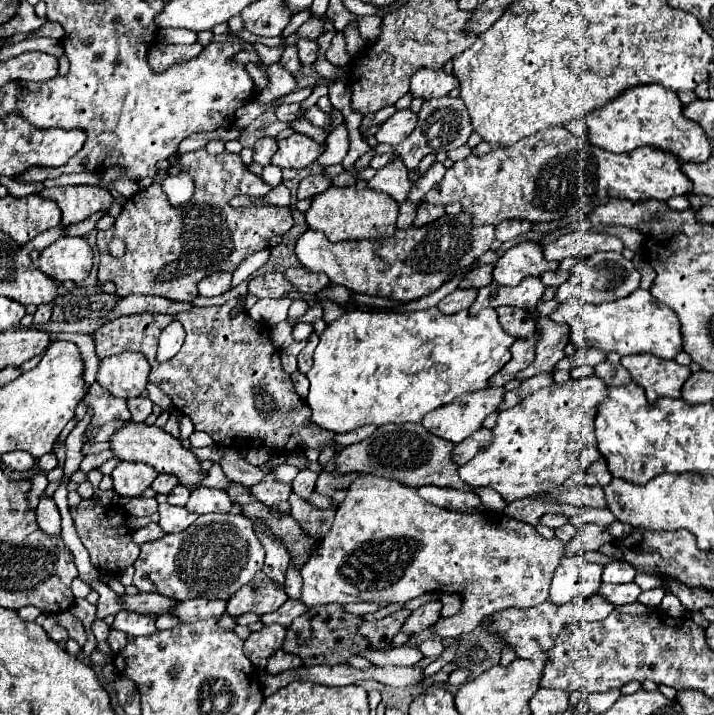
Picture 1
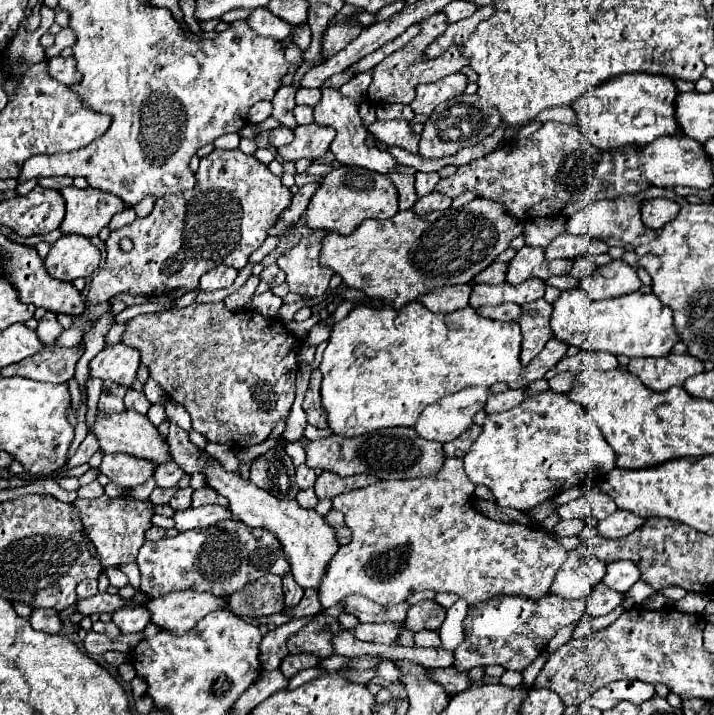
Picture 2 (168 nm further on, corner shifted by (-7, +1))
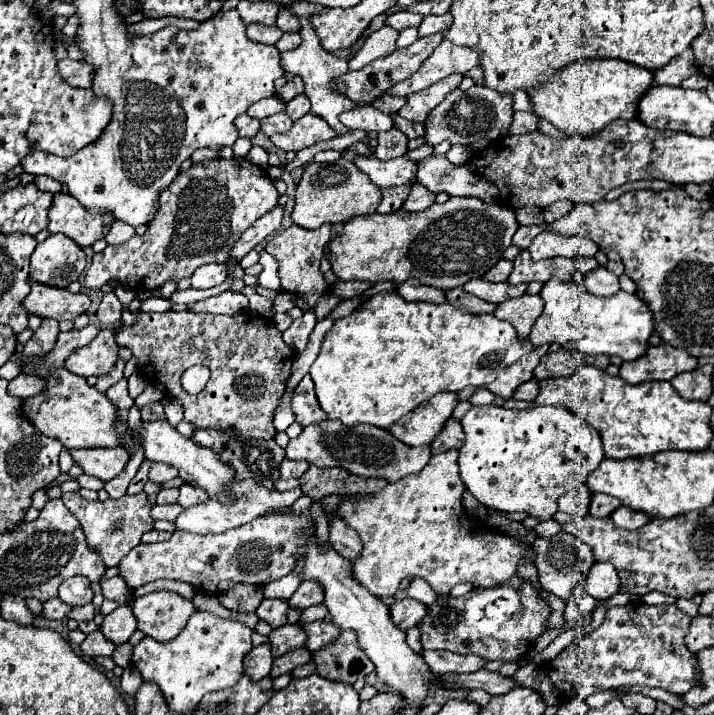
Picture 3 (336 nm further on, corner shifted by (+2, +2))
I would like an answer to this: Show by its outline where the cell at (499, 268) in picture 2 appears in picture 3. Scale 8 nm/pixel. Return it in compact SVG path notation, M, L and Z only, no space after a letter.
M501 260L501 262L497 262L497 264L485 274L485 278L487 278L489 282L505 282L505 280L509 278L511 270L513 270L513 262L511 262L511 260Z

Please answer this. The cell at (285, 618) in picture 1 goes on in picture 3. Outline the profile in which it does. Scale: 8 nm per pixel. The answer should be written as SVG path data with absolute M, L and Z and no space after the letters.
M303 580L301 586L295 590L295 594L289 600L289 606L297 606L301 610L313 606L313 604L321 604L325 600L323 588L319 582L313 580Z

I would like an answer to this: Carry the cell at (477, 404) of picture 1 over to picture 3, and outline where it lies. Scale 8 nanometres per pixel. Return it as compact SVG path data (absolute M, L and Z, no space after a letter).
M437 394L419 406L419 410L405 414L405 418L399 418L399 422L391 424L389 432L407 446L429 444L431 438L435 438L435 434L439 434L443 428L443 422L453 414L455 406L457 394Z

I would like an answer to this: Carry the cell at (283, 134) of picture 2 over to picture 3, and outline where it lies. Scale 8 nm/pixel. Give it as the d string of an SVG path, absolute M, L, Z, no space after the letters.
M279 112L275 116L267 116L261 120L261 130L267 134L267 136L273 136L275 132L283 132L283 130L289 130L293 124L293 120L285 114L285 112Z

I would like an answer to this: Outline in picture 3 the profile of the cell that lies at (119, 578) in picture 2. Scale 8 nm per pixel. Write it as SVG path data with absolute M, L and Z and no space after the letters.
M121 576L101 580L101 588L103 588L103 596L109 600L115 600L119 604L129 604L131 600L131 588L125 584Z

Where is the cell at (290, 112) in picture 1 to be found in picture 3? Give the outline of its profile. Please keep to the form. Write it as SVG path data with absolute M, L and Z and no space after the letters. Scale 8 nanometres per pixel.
M297 94L291 102L287 102L287 108L285 112L289 114L291 120L299 120L301 116L305 116L309 112L309 102L307 102L307 96L305 94Z

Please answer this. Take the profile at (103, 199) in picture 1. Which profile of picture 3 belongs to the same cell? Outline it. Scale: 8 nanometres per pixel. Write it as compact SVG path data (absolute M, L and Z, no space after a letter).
M55 194L49 208L49 232L61 232L75 240L81 248L101 240L113 224L111 214L87 214L71 194Z

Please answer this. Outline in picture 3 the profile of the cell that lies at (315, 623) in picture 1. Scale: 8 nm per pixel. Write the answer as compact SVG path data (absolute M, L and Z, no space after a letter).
M285 624L281 628L275 628L269 634L271 654L273 654L273 658L279 658L295 648L305 646L305 640L307 640L307 636L303 634L303 630L297 624Z

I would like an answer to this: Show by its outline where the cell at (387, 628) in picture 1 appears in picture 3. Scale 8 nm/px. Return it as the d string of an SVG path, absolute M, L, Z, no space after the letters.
M343 630L337 640L313 652L313 662L317 666L315 674L347 684L353 684L357 678L365 678L375 670L369 656L361 656L353 630Z

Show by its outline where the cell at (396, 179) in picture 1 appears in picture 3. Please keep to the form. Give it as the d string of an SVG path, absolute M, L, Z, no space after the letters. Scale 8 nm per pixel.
M393 186L393 188L381 190L383 198L381 198L381 204L379 204L377 212L381 212L381 214L397 212L397 210L403 206L407 194L409 194L409 188L411 188L411 186Z

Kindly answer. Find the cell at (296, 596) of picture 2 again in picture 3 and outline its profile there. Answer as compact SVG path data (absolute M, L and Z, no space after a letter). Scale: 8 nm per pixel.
M263 600L257 608L257 616L271 624L271 628L279 628L287 622L287 602L285 600Z

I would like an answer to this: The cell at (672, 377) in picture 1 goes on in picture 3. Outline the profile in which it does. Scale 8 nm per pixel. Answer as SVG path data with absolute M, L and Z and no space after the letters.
M663 342L659 346L649 346L641 358L623 362L619 376L629 384L641 384L647 380L671 380L673 376L695 368L697 358L691 358L691 354L683 348Z

